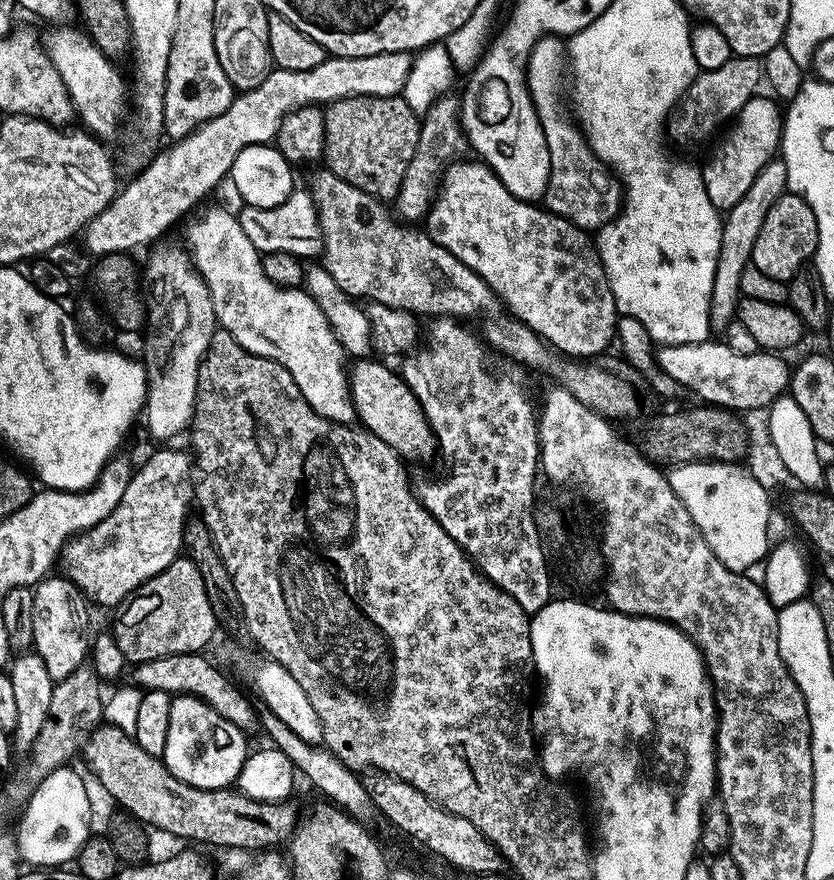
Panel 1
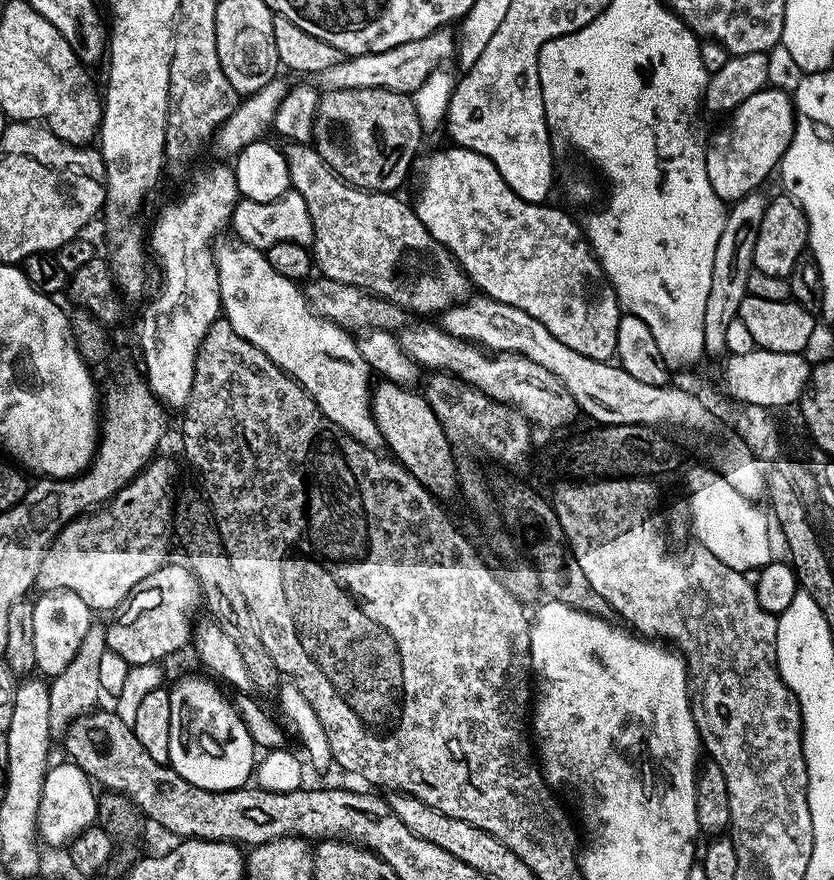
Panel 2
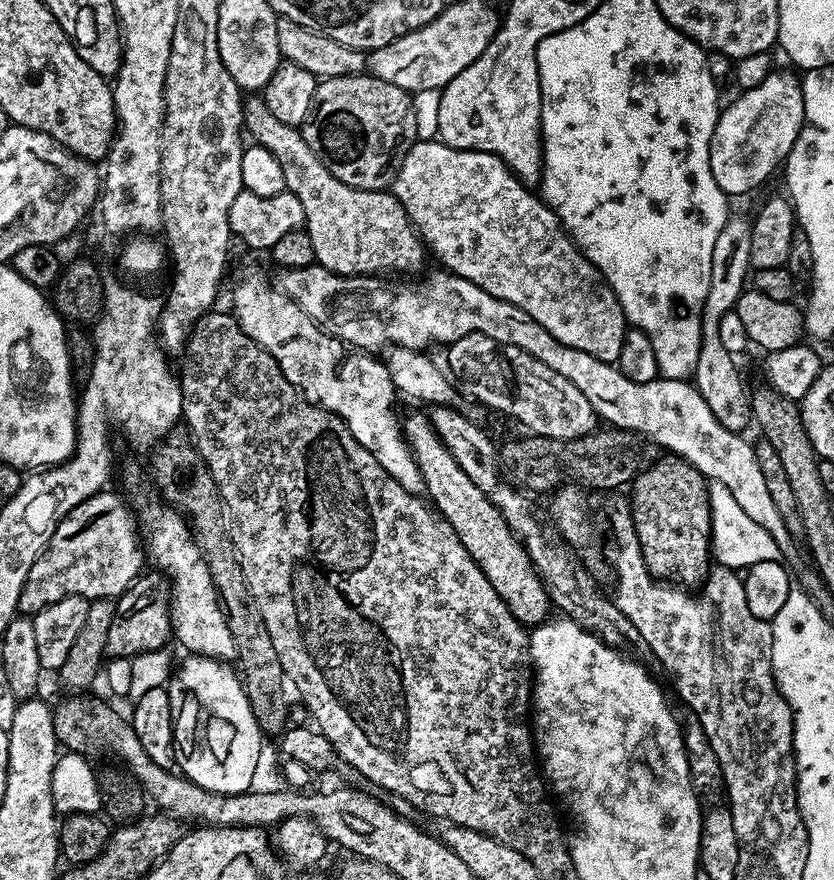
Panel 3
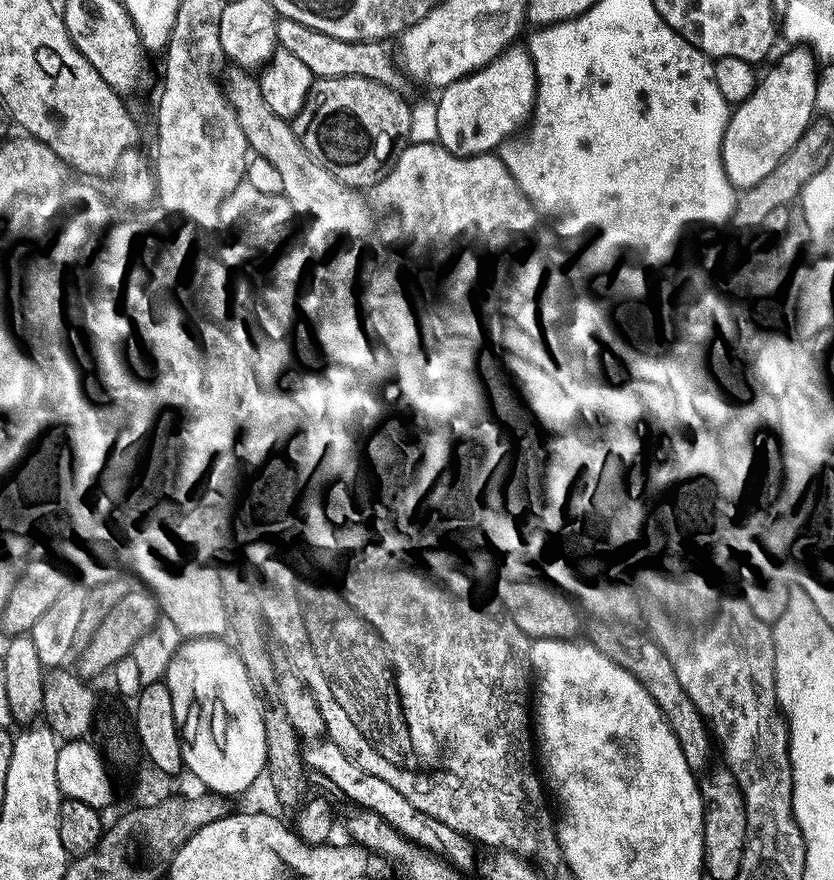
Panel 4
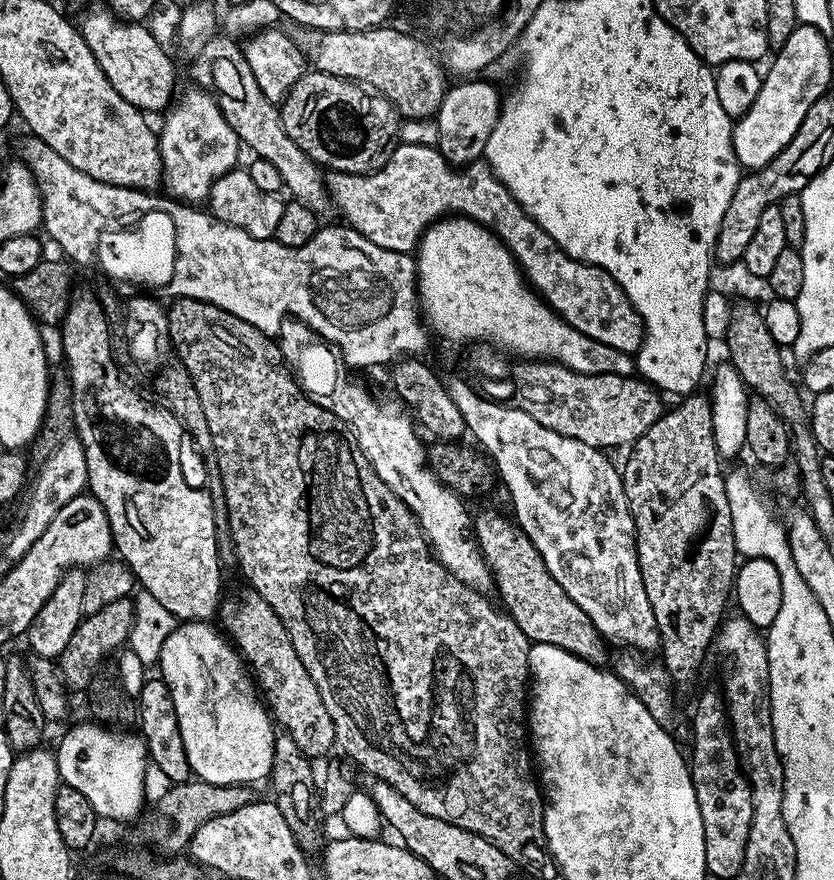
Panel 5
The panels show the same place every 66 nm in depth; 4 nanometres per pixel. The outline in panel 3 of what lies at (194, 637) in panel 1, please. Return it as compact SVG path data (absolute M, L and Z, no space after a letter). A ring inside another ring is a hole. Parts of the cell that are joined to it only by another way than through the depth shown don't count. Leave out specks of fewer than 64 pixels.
M141 575L136 583L115 601L116 616L110 626L107 651L116 658L131 658L165 647L172 636L170 585L163 575Z

